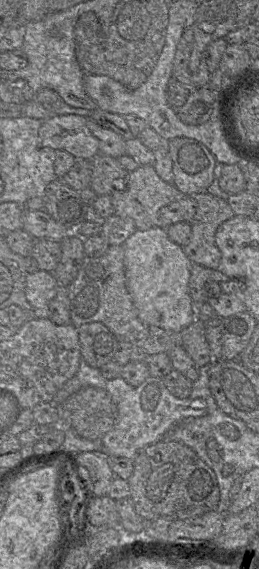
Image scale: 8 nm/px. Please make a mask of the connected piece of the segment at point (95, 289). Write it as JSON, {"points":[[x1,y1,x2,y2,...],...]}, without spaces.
{"points":[[110,245,100,257,86,257,77,277,67,288,71,323,75,327,87,323,102,323,113,332,118,341,129,342,148,355,168,353,181,345,182,333,150,326,140,320,126,285,123,245]]}

